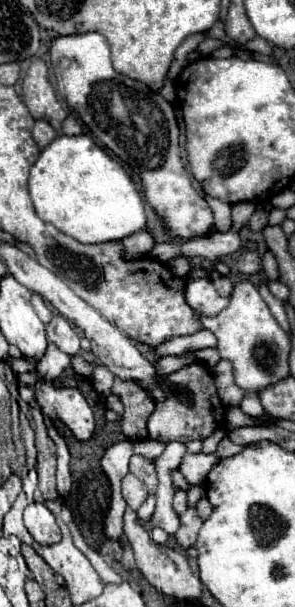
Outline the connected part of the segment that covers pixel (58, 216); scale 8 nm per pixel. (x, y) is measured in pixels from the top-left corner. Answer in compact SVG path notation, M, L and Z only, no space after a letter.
M86 134L56 136L32 166L28 188L38 216L82 244L122 240L146 226L134 180Z

